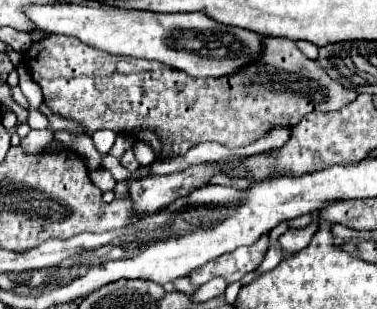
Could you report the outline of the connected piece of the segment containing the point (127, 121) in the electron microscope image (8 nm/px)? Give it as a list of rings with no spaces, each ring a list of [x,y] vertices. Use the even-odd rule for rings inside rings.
[[[54,34],[34,42],[24,58],[32,78],[44,92],[44,102],[52,112],[80,122],[88,134],[94,134],[100,128],[110,128],[120,134],[134,134],[138,140],[148,142],[158,158],[174,158],[186,154],[200,142],[218,142],[230,150],[238,150],[256,142],[274,126],[292,128],[314,110],[340,110],[358,96],[356,90],[346,90],[334,82],[318,62],[306,58],[298,50],[296,42],[286,38],[264,38],[264,44],[264,54],[258,62],[224,78],[192,78],[182,70],[174,70],[160,62],[136,60],[132,56],[114,56],[88,46],[78,38]]]

